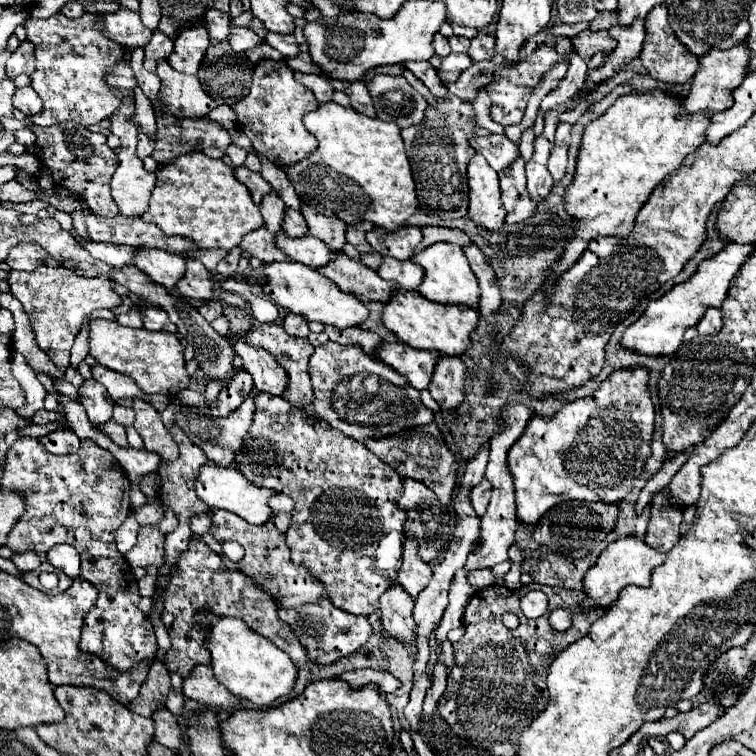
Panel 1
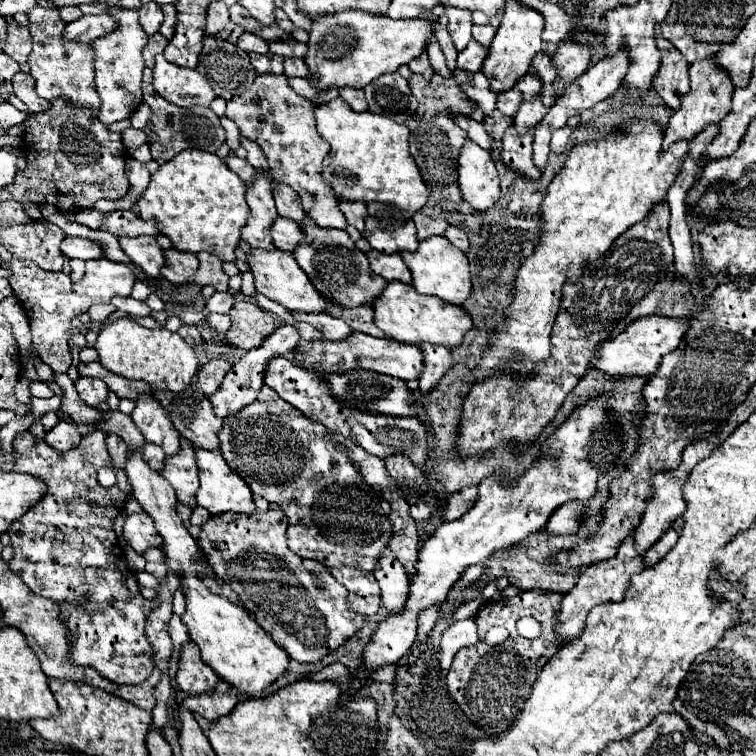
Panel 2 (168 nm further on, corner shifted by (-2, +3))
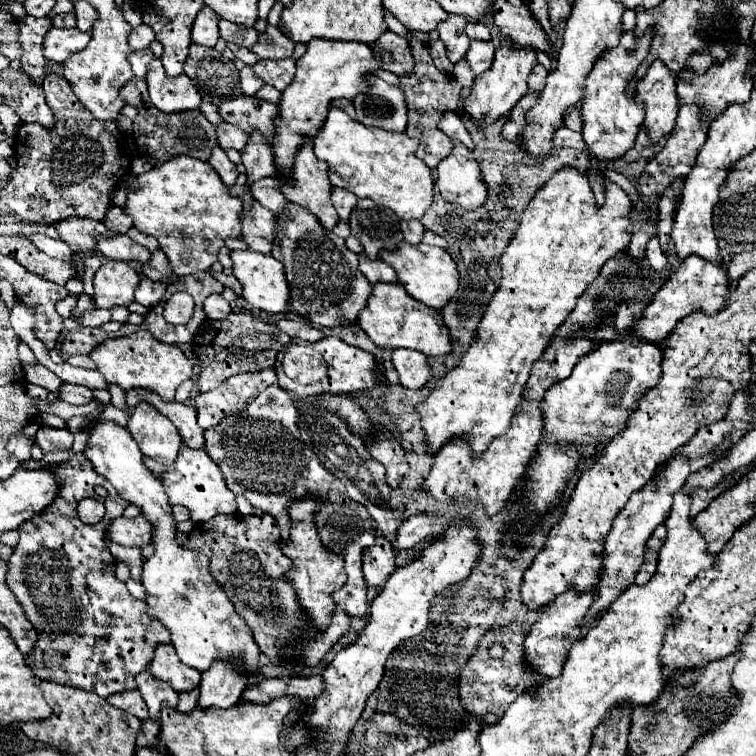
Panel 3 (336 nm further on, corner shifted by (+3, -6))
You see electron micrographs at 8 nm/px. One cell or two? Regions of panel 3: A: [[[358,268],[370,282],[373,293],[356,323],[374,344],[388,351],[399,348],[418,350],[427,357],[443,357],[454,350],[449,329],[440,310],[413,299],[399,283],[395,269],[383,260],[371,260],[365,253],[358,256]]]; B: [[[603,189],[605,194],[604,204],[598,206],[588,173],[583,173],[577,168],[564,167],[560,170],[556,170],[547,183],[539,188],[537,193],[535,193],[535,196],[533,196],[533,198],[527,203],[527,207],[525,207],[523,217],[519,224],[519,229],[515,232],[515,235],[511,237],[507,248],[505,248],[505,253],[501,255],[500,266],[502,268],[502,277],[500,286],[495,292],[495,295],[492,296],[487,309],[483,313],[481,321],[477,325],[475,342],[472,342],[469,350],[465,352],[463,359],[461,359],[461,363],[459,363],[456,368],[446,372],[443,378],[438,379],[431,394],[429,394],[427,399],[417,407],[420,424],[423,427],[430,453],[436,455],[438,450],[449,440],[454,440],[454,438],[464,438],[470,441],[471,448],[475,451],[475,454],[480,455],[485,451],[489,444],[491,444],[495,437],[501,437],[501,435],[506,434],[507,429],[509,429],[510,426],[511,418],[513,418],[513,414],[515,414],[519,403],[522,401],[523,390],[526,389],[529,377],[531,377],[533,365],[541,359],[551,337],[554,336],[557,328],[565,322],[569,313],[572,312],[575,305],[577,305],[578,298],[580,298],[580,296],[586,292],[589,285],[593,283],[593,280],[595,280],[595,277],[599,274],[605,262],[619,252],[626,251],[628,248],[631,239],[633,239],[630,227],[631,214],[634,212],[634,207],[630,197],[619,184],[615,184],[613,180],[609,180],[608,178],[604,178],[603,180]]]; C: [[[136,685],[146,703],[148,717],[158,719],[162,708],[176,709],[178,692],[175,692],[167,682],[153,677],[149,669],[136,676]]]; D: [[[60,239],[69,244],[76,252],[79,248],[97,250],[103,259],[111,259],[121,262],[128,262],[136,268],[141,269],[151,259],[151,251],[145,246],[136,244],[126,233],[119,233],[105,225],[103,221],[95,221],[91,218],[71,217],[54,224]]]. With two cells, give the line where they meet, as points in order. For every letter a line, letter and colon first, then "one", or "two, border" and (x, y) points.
A: two, border (398, 283), (380, 282), (371, 285)
B: one
C: one
D: two, border (120, 234), (114, 237), (99, 236), (95, 241), (96, 248)

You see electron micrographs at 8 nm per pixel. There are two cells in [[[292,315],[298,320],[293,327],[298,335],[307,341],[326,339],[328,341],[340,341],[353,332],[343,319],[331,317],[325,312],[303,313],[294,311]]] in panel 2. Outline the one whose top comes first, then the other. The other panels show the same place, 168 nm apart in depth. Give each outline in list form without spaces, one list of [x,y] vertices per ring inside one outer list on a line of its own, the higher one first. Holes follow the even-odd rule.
[[[294,311],[292,315],[296,317],[298,322],[303,322],[314,327],[319,333],[322,334],[322,338],[328,341],[340,341],[345,337],[348,337],[353,332],[351,326],[348,326],[343,319],[337,317],[331,317],[325,312],[321,313],[303,313]]]
[[[297,322],[294,323],[293,327],[296,328],[298,335],[307,341],[323,339],[322,334],[307,323]]]

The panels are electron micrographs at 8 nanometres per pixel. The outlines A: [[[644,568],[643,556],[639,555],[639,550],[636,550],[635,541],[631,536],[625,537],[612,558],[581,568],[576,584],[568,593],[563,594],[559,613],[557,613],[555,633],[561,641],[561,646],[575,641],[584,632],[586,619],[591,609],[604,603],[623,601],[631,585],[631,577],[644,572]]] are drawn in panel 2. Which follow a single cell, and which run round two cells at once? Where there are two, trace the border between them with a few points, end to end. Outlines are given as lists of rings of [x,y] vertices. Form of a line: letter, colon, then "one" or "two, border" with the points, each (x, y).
A: one

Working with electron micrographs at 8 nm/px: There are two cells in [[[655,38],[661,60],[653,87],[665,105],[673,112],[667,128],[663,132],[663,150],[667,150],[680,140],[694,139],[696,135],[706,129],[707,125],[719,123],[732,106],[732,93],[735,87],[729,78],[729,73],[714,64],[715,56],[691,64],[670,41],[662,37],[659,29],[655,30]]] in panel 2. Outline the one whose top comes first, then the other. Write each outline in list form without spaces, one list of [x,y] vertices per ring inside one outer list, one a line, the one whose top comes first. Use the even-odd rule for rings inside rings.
[[[659,29],[655,30],[655,38],[661,60],[653,87],[665,105],[675,112],[681,105],[681,97],[687,95],[690,89],[689,68],[691,63],[686,61],[684,55],[670,41],[662,37]]]
[[[715,56],[707,57],[691,64],[689,68],[688,94],[681,97],[681,105],[670,116],[667,128],[663,132],[663,150],[667,150],[680,140],[690,141],[707,125],[719,123],[729,112],[732,106],[732,93],[734,85],[729,78],[729,73],[714,64]]]

